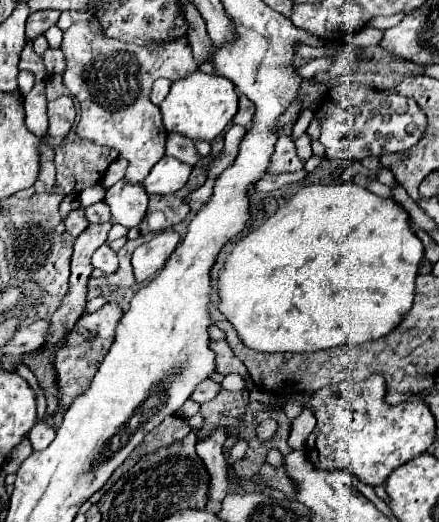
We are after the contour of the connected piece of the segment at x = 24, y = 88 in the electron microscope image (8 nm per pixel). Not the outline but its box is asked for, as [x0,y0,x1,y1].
[17,71,35,95]

